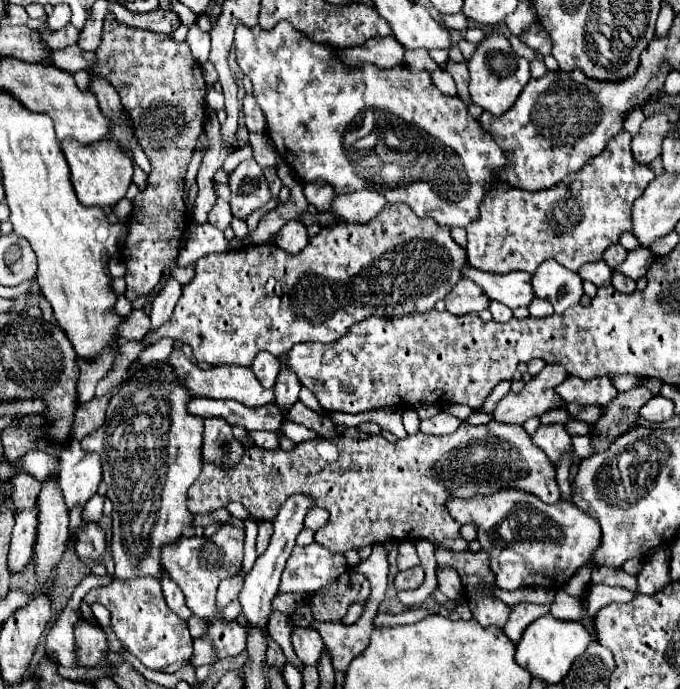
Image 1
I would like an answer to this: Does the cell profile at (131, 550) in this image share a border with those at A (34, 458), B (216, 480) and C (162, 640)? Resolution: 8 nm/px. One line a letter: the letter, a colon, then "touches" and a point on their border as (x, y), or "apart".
A: apart
B: touches (188, 490)
C: touches (137, 577)

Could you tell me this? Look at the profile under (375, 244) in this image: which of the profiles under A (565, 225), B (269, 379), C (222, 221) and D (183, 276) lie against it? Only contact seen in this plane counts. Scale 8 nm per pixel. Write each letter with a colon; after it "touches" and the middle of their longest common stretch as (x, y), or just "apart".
A: touches (466, 255)
B: touches (264, 351)
C: apart
D: touches (191, 277)

